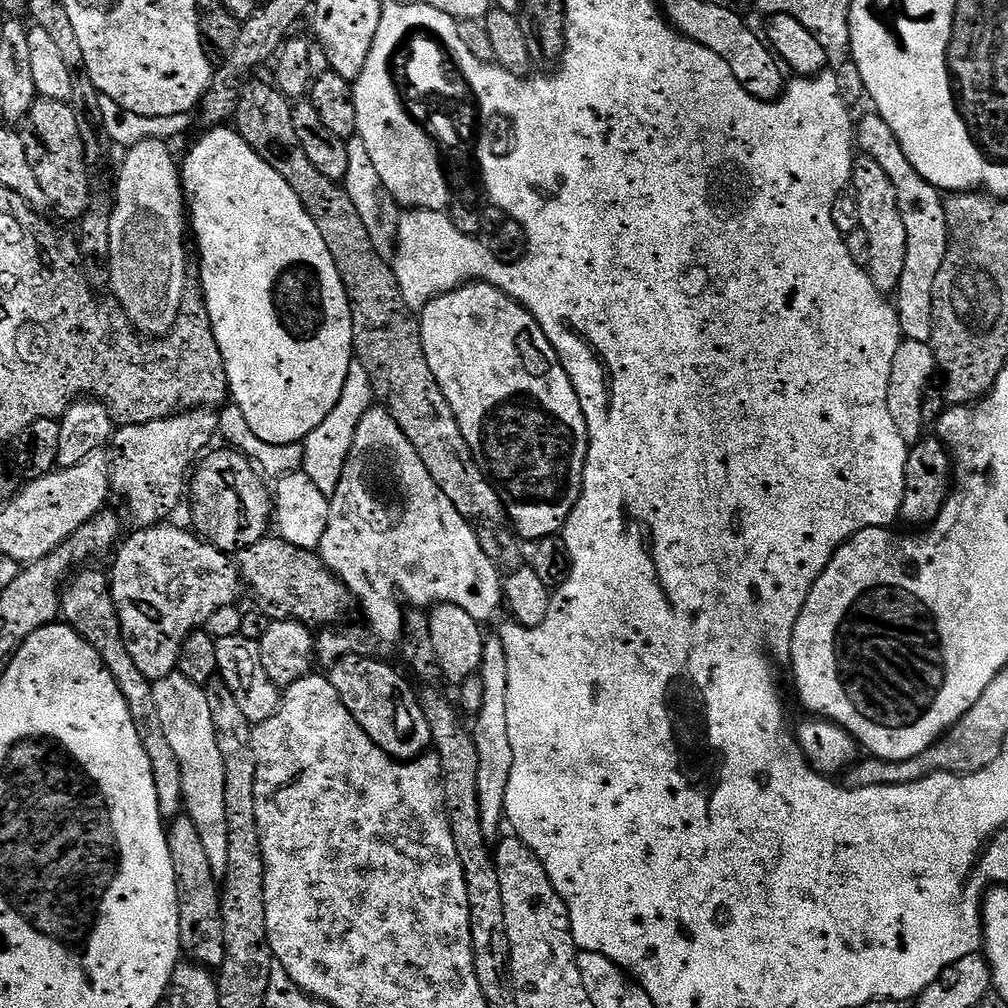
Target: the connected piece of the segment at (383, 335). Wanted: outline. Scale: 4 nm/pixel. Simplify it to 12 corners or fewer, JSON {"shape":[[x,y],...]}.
{"shape":[[271,79],[234,127],[290,182],[338,266],[354,356],[438,490],[499,525],[419,321],[347,191],[318,174]]}

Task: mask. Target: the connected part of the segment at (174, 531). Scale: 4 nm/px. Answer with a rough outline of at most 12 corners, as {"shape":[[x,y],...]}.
{"shape":[[172,522],[110,571],[134,666],[156,678],[235,605],[229,553]]}

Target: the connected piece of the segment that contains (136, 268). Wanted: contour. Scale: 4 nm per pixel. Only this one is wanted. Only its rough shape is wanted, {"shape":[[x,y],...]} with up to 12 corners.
{"shape":[[162,140],[123,154],[108,284],[144,338],[188,284],[186,201]]}

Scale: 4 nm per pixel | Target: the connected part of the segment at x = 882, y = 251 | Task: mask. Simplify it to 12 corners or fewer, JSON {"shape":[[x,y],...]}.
{"shape":[[860,154],[851,191],[869,239],[868,277],[900,287],[906,222],[886,170]]}

